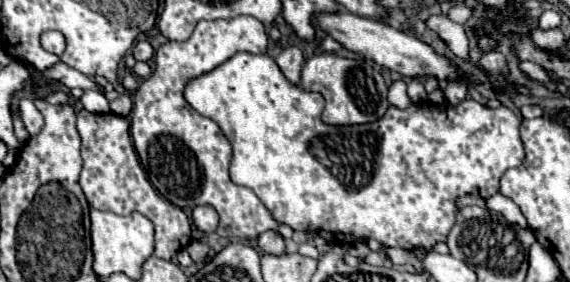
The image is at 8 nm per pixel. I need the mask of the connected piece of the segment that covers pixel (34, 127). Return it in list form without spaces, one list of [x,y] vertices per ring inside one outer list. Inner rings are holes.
[[[23,97],[23,99],[19,101],[19,115],[21,115],[27,131],[35,137],[35,135],[41,131],[41,127],[43,127],[43,115],[37,111],[37,107],[33,105],[31,99]]]

